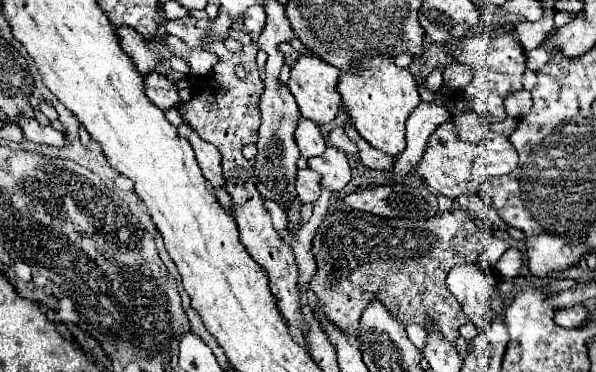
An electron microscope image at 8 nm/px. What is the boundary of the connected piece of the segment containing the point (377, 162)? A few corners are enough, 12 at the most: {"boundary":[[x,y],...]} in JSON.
{"boundary":[[352,123],[346,135],[358,145],[360,161],[370,169],[388,171],[394,157],[374,149],[358,135]]}

